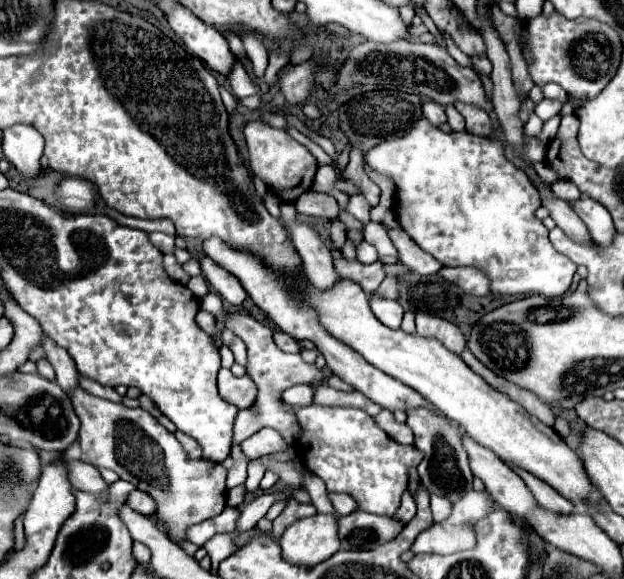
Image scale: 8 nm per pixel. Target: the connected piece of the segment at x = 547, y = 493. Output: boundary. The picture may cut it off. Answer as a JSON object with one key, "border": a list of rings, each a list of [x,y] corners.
{"border":[[[511,466],[511,468],[515,468],[515,472],[519,472],[519,476],[525,480],[527,488],[533,492],[535,500],[539,502],[539,506],[543,506],[545,510],[555,512],[555,514],[573,514],[575,512],[575,504],[569,502],[567,498],[559,496],[557,490],[553,490],[549,484],[545,484],[543,480],[531,476],[525,470],[519,470],[517,466]]]}

